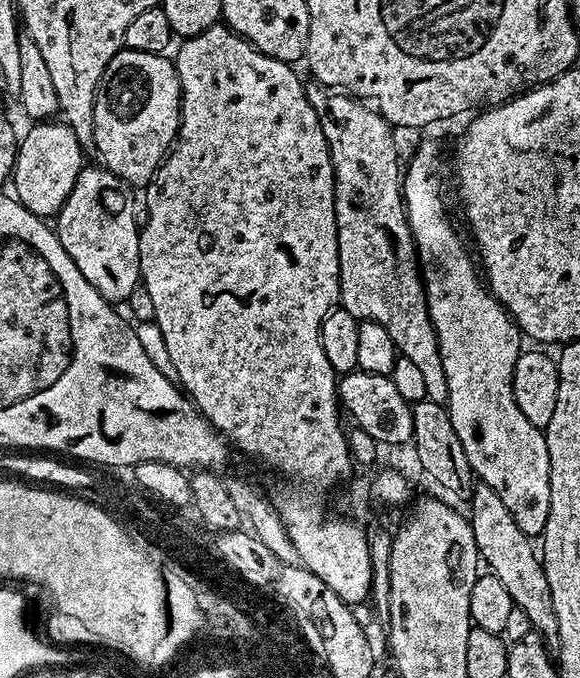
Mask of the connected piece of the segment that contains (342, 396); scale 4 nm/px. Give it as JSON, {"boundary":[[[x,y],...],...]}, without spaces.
{"boundary":[[[346,372],[338,380],[338,399],[345,413],[352,415],[351,423],[370,434],[380,446],[385,444],[412,444],[414,418],[412,405],[398,394],[391,376],[369,372]]]}

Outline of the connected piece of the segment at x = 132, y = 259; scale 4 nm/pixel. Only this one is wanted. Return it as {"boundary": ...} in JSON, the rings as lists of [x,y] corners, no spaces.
{"boundary":[[[83,167],[74,189],[56,216],[56,233],[63,249],[98,294],[108,303],[122,304],[141,281],[140,226],[124,192],[123,181],[107,168],[95,167]]]}

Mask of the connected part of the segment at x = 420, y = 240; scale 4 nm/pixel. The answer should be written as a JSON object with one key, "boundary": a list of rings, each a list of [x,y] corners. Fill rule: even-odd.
{"boundary":[[[422,145],[413,154],[412,161],[409,164],[407,161],[406,171],[402,176],[402,191],[404,211],[408,213],[408,225],[412,231],[412,240],[416,243],[416,255],[422,265],[424,294],[428,298],[430,318],[436,327],[442,366],[446,370],[446,407],[450,422],[454,422],[454,430],[458,430],[458,442],[462,442],[462,450],[466,450],[466,458],[475,479],[490,486],[490,490],[494,490],[494,494],[502,498],[506,510],[528,537],[539,537],[550,514],[550,458],[543,431],[526,422],[522,410],[518,410],[518,402],[514,402],[512,379],[514,366],[522,351],[522,333],[512,321],[511,314],[488,291],[481,269],[470,255],[469,245],[466,240],[464,245],[463,238],[456,233],[456,228],[448,217],[448,208],[440,197],[440,152],[434,145]]]}

